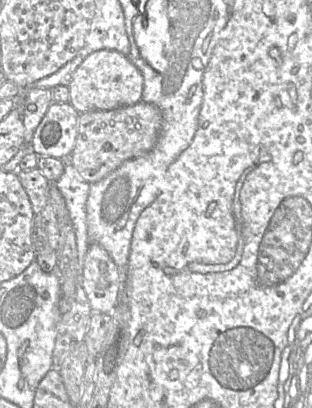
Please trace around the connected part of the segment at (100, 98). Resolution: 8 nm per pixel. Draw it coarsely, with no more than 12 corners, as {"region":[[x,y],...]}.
{"region":[[115,50],[88,55],[73,72],[79,112],[138,103],[143,76]]}

